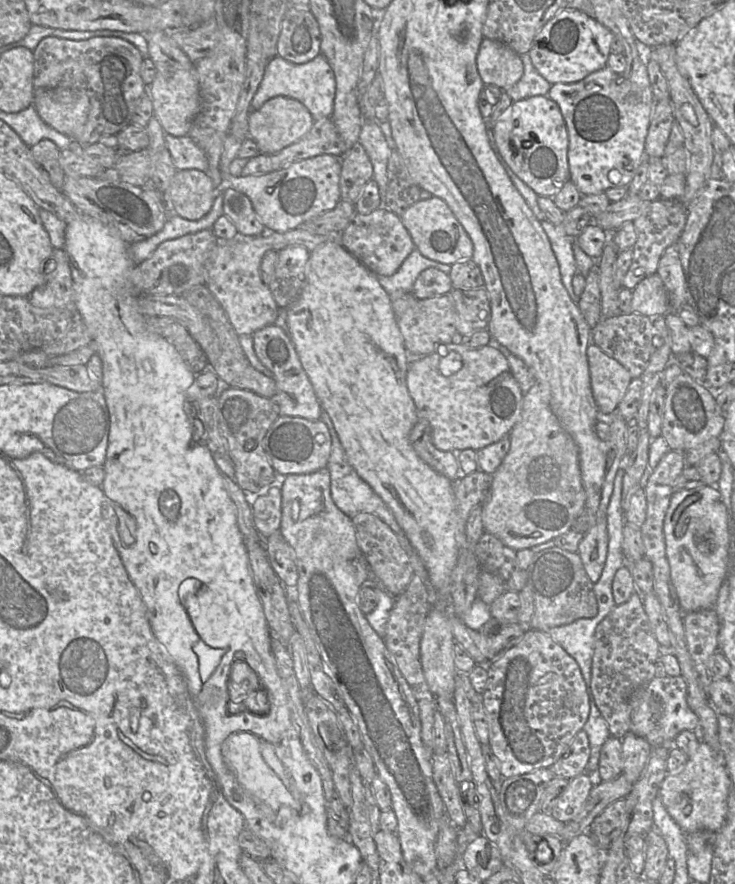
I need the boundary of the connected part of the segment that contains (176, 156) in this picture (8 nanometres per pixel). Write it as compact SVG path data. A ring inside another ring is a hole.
M164 131L164 138L177 170L197 169L207 172L209 164L204 151L188 135L175 137Z

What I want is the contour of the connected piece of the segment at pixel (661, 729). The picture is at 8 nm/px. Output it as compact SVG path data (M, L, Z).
M656 676L643 688L643 698L631 715L630 732L645 739L651 747L671 749L674 739L682 731L695 731L700 723L687 703L687 683L682 676Z

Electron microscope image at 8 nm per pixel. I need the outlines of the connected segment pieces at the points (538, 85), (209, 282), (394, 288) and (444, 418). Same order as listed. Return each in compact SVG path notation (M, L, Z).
M528 53L519 54L523 62L521 78L505 89L512 101L521 100L536 95L547 95L551 84L543 78L533 66Z
M303 227L286 232L265 229L263 234L256 236L236 233L231 239L217 240L217 244L206 261L205 285L225 311L236 333L252 335L267 325L273 325L281 309L273 299L269 286L261 280L259 275L259 266L263 255L269 251L279 251L293 245L305 247L311 252L329 240L338 240L341 243L341 234L316 234Z
M415 248L403 261L396 273L390 276L377 276L377 278L389 295L393 292L411 293L419 274L430 267L437 268L446 274L451 270L451 265L428 259Z
M458 339L438 346L432 353L421 358L410 359L406 385L418 419L424 419L429 424L433 445L439 450L454 453L464 449L478 451L508 435L519 419L524 395L506 358L497 348L490 344L469 348Z

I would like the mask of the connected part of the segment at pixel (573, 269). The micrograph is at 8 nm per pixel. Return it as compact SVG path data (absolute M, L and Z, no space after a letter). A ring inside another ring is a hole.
M547 220L539 222L549 239L551 248L557 259L562 283L571 299L577 303L577 296L574 294L572 286L573 276L578 273L573 253L573 241L575 239L565 234L563 226L555 227Z

